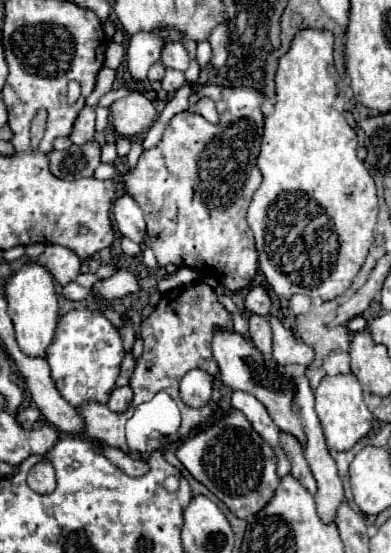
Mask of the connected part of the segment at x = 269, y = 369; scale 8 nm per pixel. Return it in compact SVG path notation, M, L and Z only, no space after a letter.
M215 330L213 358L219 364L221 380L223 380L225 386L229 386L231 390L243 390L247 394L255 394L255 398L267 408L269 416L273 418L273 422L277 424L277 428L281 432L287 432L287 434L295 436L301 446L303 446L303 442L307 442L307 438L303 434L303 424L299 422L299 418L297 418L297 414L291 406L291 398L295 396L295 384L293 384L291 378L287 380L281 366L269 362L255 346L251 346L237 332L223 332L223 330Z

